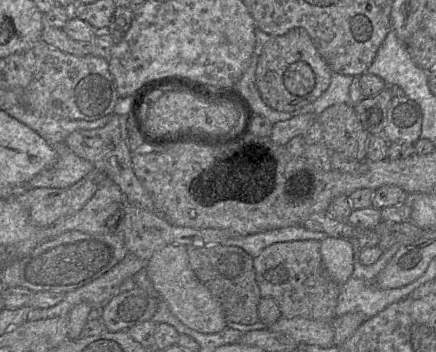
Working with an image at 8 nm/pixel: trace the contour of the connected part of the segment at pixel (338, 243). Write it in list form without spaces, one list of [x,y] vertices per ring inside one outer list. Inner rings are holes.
[[[326,237],[320,242],[326,272],[336,284],[344,285],[354,270],[354,250],[351,241],[345,238]]]

